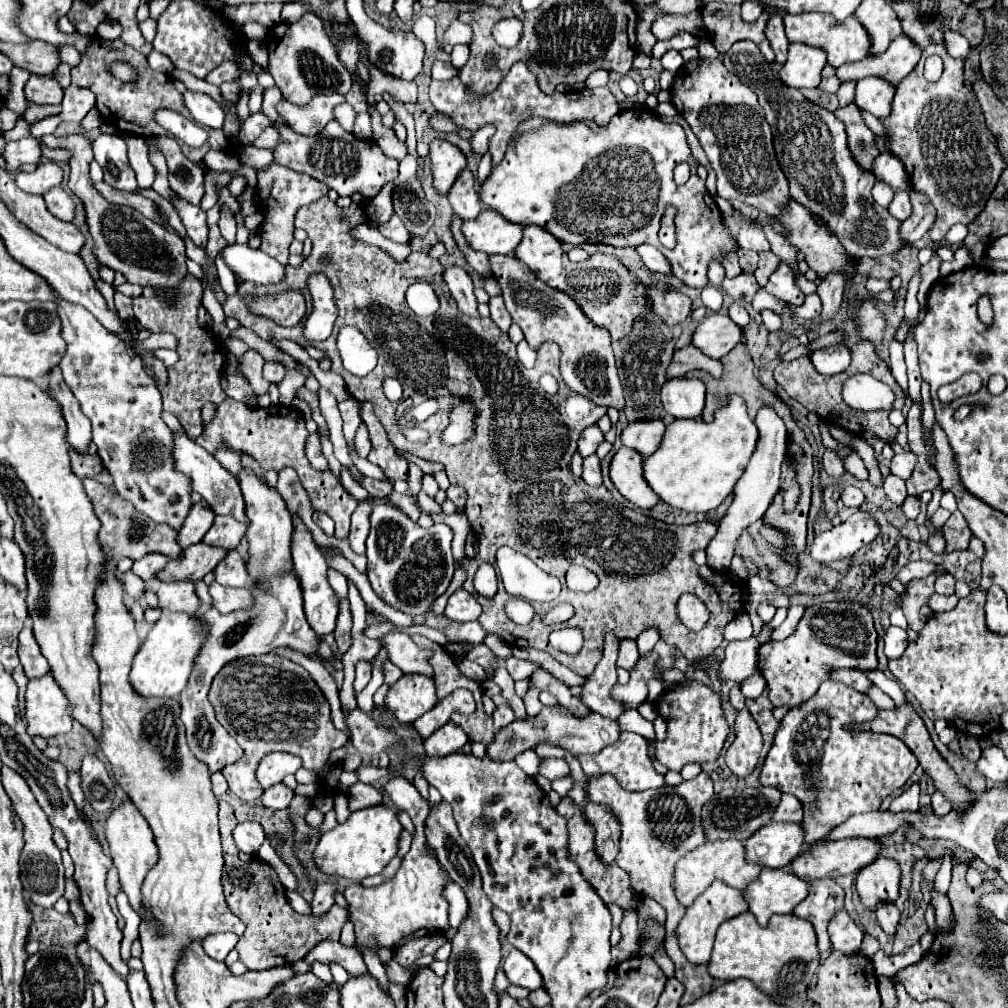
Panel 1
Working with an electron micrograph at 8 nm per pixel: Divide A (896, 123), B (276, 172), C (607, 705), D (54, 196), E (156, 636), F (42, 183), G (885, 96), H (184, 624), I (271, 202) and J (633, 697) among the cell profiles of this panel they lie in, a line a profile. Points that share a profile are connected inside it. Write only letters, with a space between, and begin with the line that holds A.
A
B I
C
D
E H
F
G
J

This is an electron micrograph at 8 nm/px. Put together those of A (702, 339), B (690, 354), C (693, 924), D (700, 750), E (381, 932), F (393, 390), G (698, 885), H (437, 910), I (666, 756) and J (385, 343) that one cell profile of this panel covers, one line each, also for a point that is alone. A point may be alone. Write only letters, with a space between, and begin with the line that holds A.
A
B
C
D I
E H
F
G
J

